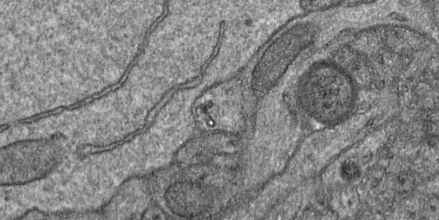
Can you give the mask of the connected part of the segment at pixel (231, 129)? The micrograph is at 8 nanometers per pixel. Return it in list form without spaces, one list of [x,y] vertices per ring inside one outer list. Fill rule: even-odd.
[[[239,76],[205,90],[192,106],[199,133],[241,134],[245,128],[242,85]]]

